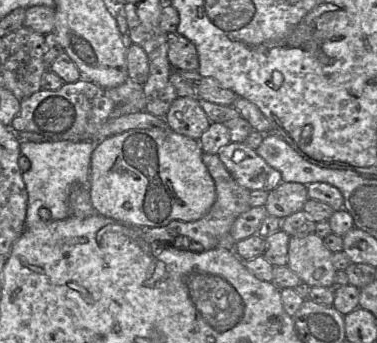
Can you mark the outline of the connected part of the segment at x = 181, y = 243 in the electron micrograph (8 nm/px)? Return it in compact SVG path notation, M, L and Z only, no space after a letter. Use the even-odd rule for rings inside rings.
M204 153L202 155L203 163L212 176L216 199L208 213L196 221L171 221L162 227L152 227L144 229L144 238L155 243L171 244L177 248L188 251L202 252L214 248L234 249L236 241L232 237L231 228L235 220L248 209L249 191L240 186L227 170L225 165L219 159L218 154Z

